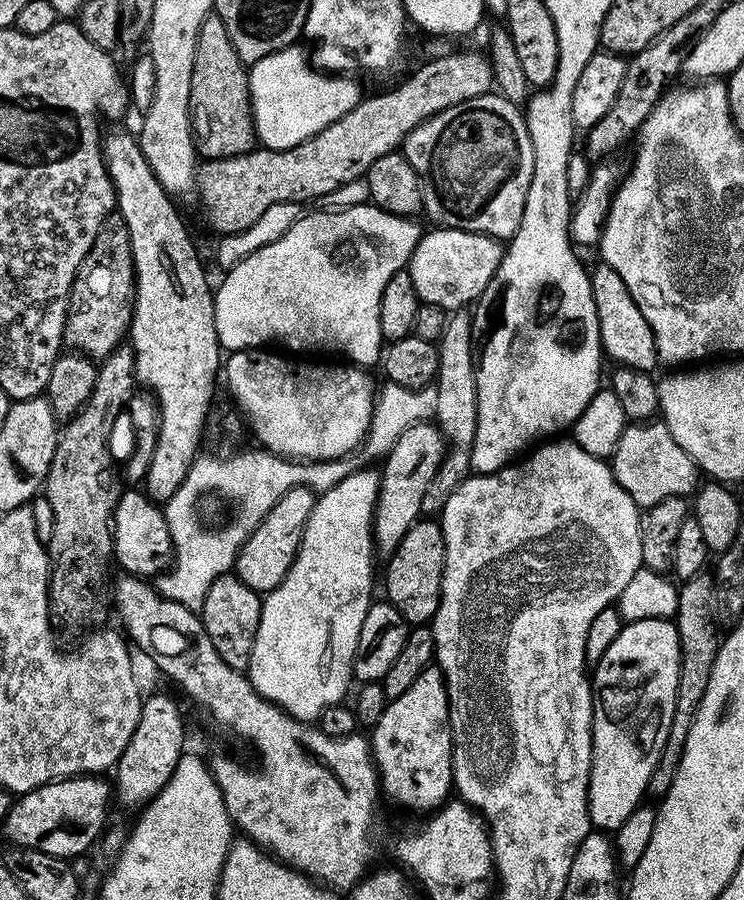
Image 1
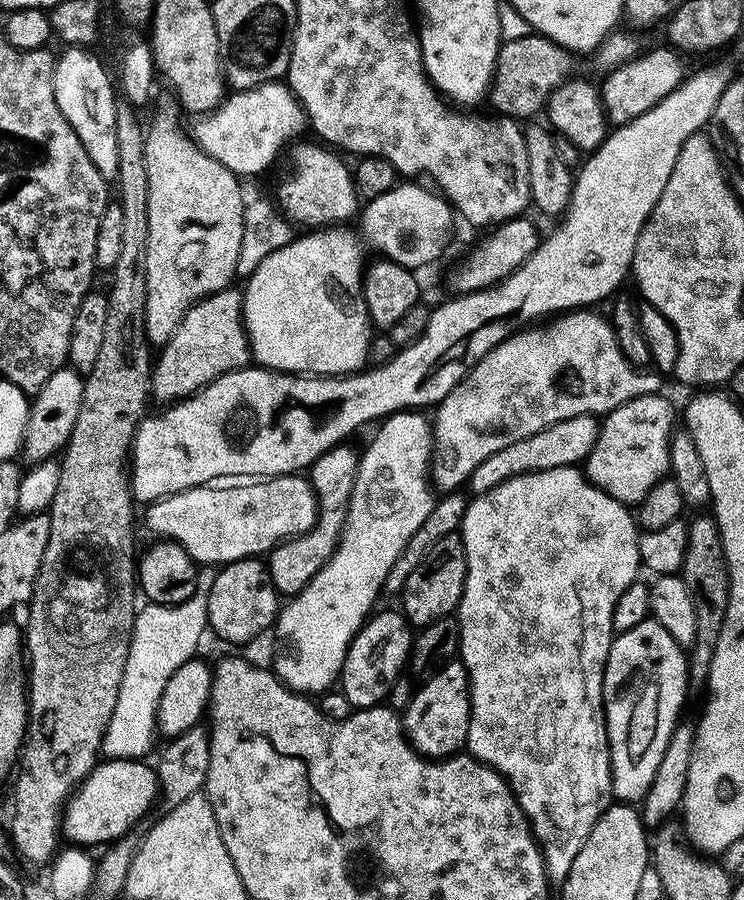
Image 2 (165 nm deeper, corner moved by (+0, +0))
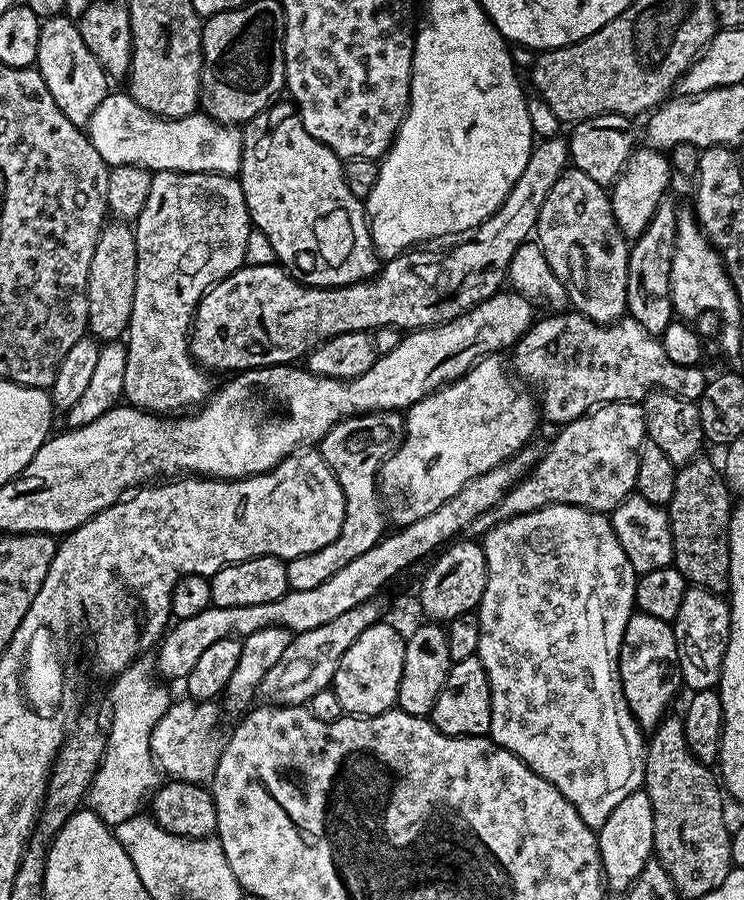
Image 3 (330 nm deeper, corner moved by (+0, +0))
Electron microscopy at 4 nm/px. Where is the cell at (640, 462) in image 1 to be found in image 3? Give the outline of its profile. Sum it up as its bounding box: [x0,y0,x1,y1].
[474,402,646,534]

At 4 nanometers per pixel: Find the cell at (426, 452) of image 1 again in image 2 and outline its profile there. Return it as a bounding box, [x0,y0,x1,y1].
[430,310,661,493]

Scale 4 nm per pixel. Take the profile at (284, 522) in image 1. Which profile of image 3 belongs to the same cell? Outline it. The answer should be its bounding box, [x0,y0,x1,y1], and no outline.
[286,412,404,590]

